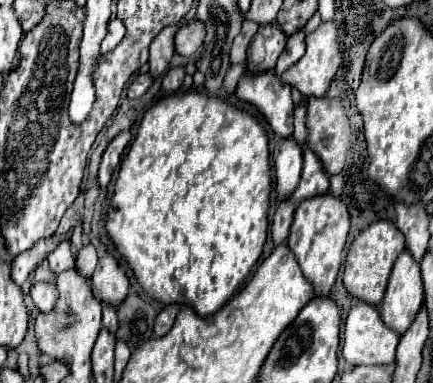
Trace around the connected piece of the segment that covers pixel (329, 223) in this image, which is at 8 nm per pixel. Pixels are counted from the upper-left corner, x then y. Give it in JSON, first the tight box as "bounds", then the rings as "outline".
{"bounds":[288,191,350,295],"outline":[[[330,191],[318,197],[300,201],[294,211],[294,223],[290,229],[288,245],[294,251],[302,273],[314,285],[316,295],[328,295],[334,285],[334,279],[342,263],[342,251],[346,245],[348,229],[350,229],[348,207],[340,197],[332,195]]]}

